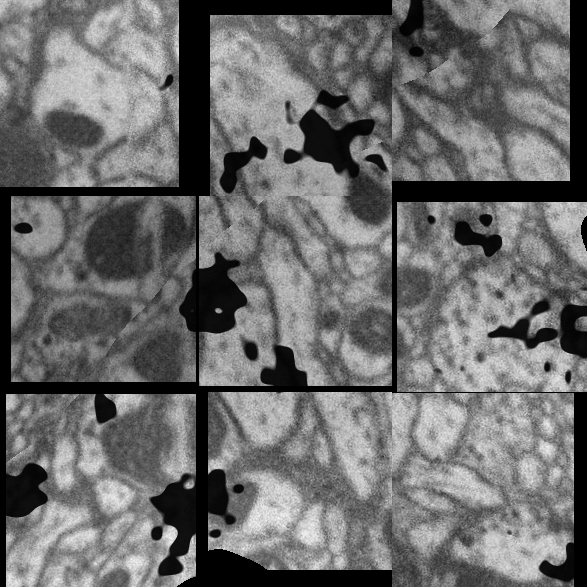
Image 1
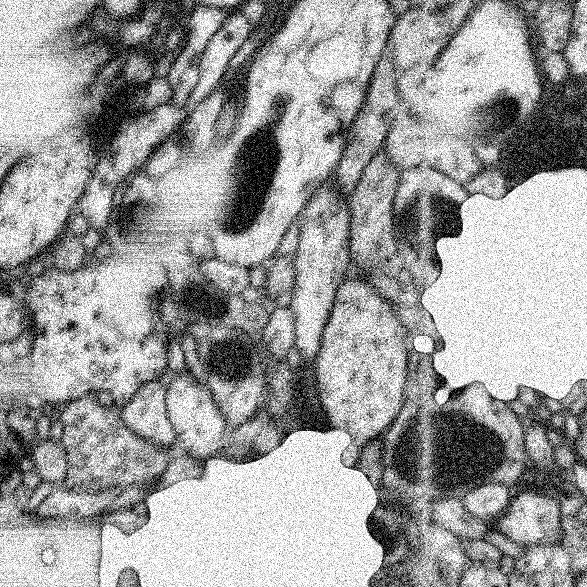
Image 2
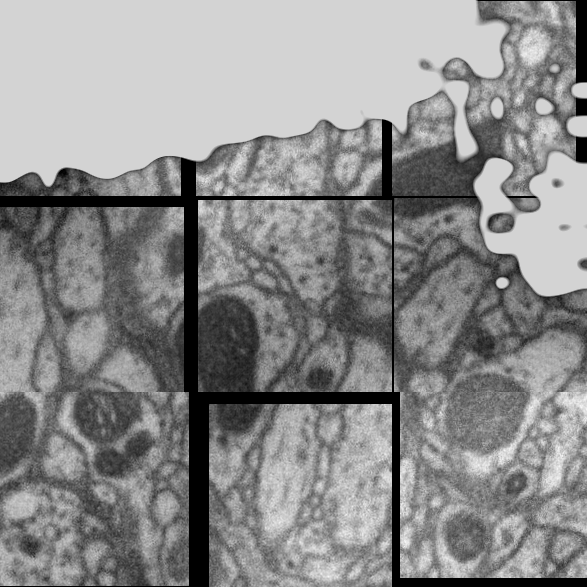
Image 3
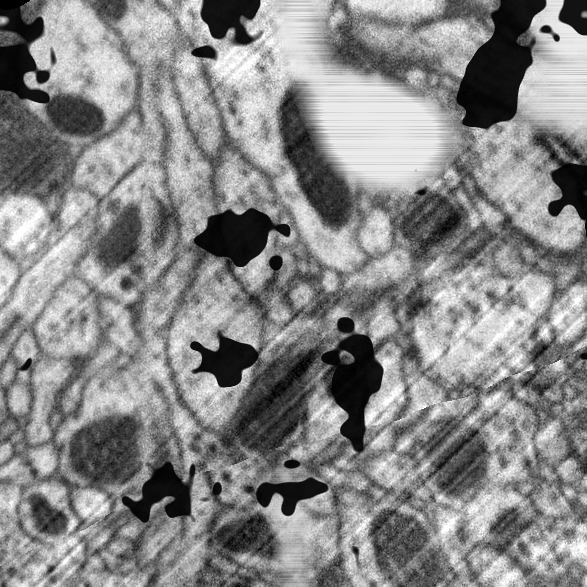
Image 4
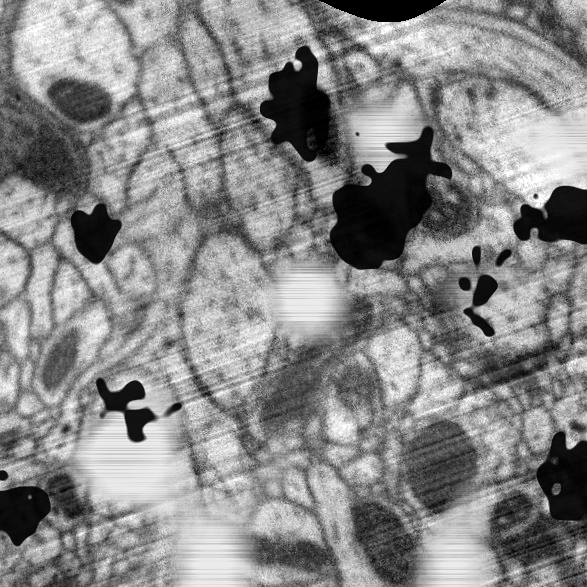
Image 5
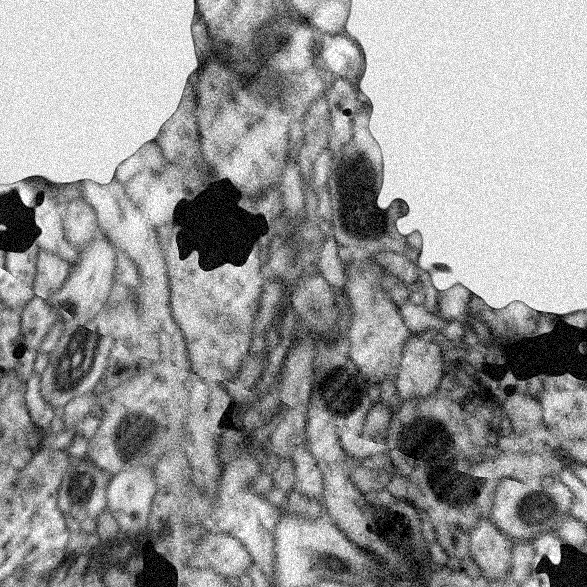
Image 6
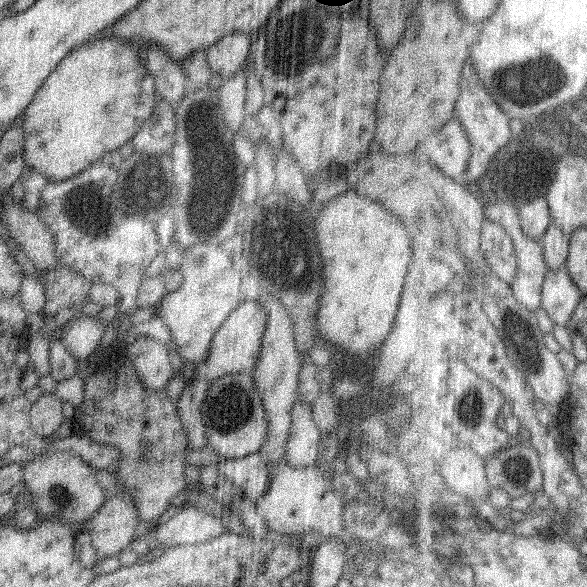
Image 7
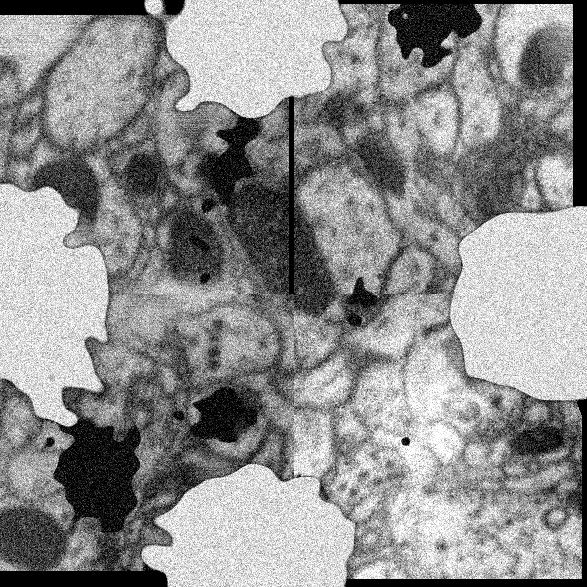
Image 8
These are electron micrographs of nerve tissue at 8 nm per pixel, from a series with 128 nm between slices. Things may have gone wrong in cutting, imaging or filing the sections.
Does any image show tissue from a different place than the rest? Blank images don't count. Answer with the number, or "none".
3

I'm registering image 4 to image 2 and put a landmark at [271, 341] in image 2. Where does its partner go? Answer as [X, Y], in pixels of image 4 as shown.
[301, 346]

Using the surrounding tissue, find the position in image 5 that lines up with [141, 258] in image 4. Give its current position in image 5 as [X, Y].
[155, 253]

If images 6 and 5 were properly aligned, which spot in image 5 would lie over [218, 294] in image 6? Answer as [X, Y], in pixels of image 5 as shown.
[233, 300]

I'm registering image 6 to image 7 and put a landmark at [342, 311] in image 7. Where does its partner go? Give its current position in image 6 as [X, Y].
[229, 305]

